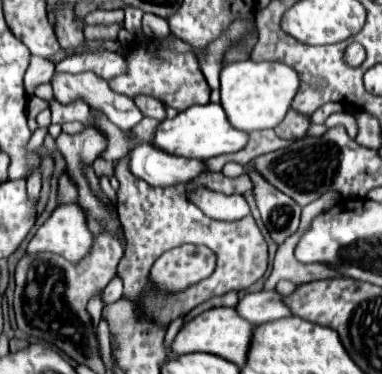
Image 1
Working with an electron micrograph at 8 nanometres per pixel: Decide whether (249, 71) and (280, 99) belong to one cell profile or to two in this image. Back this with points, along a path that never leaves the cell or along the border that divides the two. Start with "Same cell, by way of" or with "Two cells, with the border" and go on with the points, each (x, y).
Same cell, by way of (262, 89)

